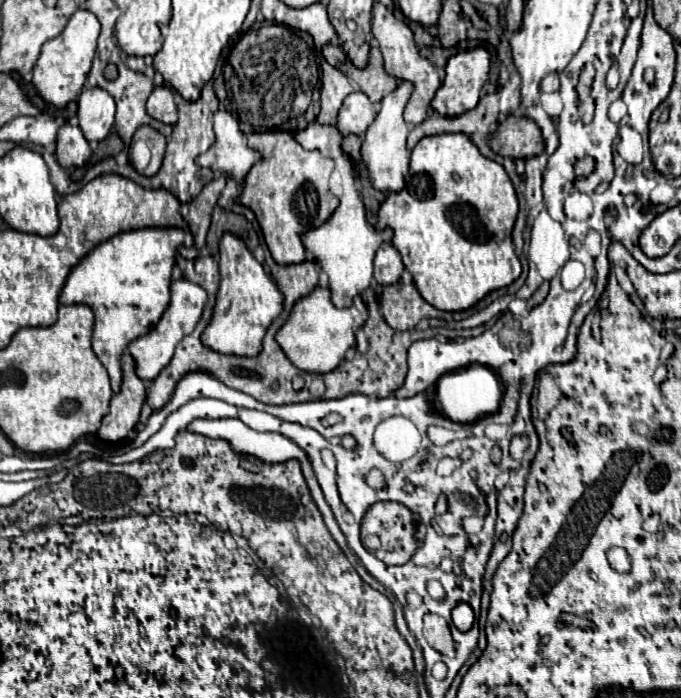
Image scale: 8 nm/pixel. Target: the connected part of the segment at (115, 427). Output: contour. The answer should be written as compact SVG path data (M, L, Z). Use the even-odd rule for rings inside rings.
M128 351L122 355L122 391L112 397L110 413L102 419L98 439L106 443L120 443L134 431L140 409L146 399L146 389L140 377L134 373L134 359Z

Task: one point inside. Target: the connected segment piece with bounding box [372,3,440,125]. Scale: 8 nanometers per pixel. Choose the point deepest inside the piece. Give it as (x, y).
(401, 58)

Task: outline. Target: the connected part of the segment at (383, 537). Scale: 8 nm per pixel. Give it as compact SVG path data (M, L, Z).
M392 501L374 503L362 519L362 535L372 533L382 541L382 547L380 547L380 551L376 551L376 557L380 561L384 561L386 565L402 565L402 563L410 561L410 557L418 549L418 541L414 537L414 531L416 531L416 523L414 523L410 509L400 503L392 503Z

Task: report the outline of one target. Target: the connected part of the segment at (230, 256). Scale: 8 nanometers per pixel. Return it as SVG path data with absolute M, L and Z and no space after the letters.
M230 233L220 239L220 275L222 281L216 295L214 315L202 333L202 343L224 355L256 357L262 351L262 337L268 325L282 311L282 293L246 245Z

